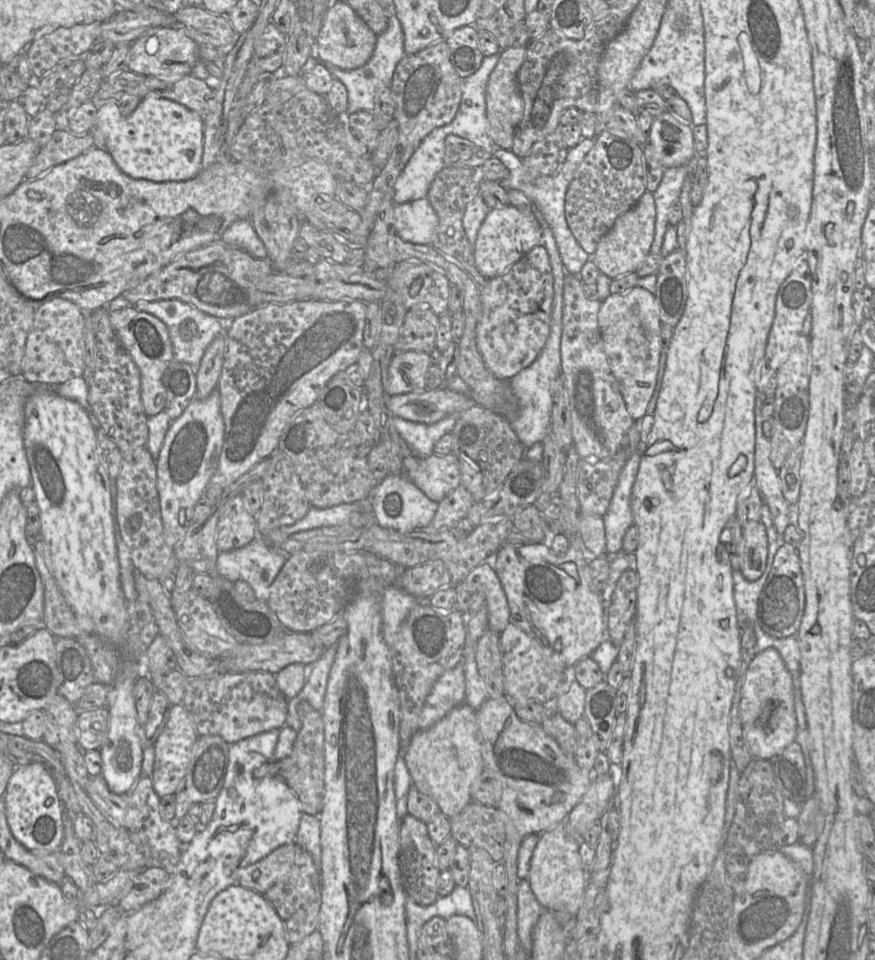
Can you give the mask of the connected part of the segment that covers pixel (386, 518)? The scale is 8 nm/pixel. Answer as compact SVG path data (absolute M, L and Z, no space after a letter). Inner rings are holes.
M404 473L388 474L374 488L368 498L375 522L382 528L409 533L429 526L439 503L429 499ZM397 494L401 499L398 516L389 516L384 509L385 498Z

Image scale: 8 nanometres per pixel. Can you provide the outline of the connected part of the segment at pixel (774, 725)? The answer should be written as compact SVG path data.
M768 648L751 661L741 689L739 713L743 734L754 759L770 760L796 742L793 680L776 649Z

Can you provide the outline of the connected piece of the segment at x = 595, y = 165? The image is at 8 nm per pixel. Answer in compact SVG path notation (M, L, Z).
M600 128L594 146L576 170L565 197L565 216L573 236L591 257L616 219L647 191L643 155L643 146Z

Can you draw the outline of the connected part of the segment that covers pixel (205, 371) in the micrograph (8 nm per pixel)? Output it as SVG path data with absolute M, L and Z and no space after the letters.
M225 328L205 350L196 373L195 398L205 399L217 388L224 362L226 344L227 334Z

